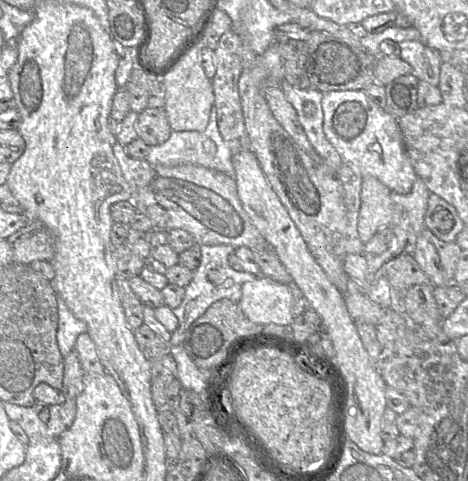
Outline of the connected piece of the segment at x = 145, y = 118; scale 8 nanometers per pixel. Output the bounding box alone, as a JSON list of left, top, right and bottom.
[136,108,172,147]

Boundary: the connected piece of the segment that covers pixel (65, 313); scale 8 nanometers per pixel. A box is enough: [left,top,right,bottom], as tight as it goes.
[56,296,88,358]

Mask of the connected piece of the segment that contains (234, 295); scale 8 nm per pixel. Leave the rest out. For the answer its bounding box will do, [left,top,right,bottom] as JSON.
[169,245,257,347]

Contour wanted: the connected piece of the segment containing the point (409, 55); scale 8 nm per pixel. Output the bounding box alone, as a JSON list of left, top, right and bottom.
[399,40,442,86]

